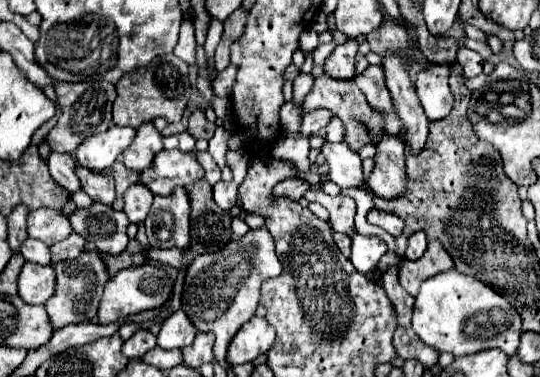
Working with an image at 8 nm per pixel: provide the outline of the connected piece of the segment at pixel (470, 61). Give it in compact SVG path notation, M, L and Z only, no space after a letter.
M460 47L458 51L458 59L456 59L462 69L464 69L464 77L470 79L470 77L476 77L482 73L482 65L484 65L484 59L476 53L476 51L470 51L466 47Z

